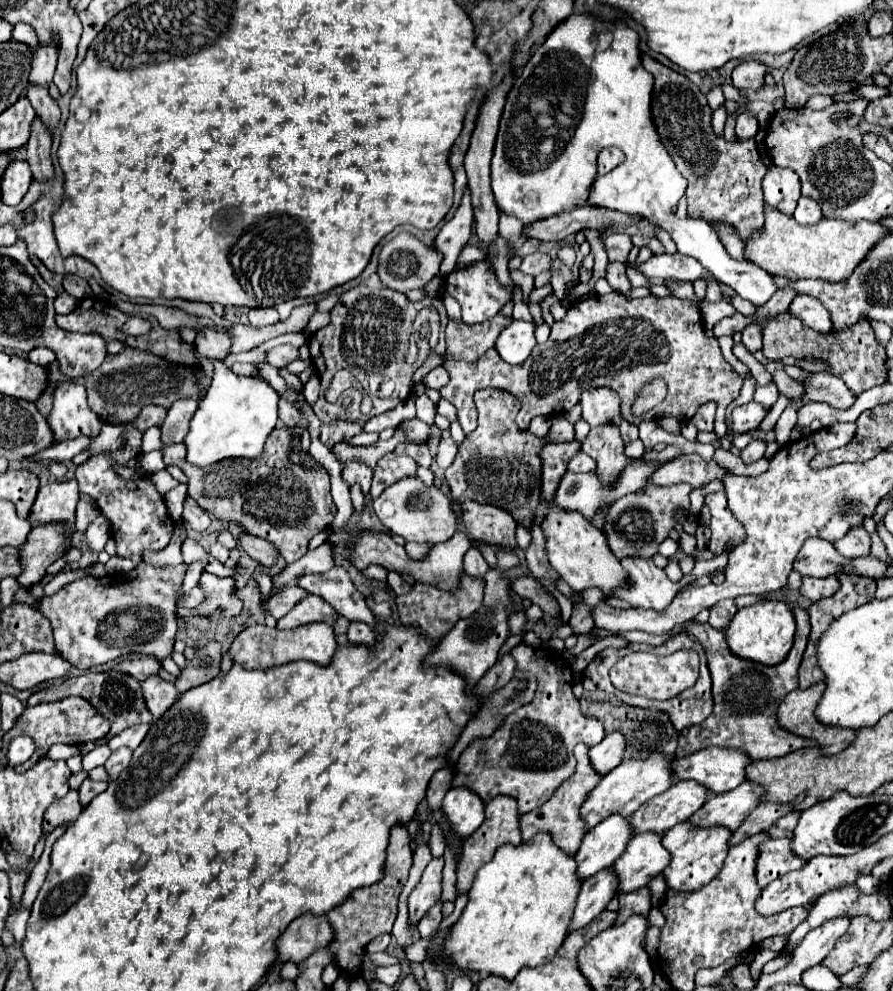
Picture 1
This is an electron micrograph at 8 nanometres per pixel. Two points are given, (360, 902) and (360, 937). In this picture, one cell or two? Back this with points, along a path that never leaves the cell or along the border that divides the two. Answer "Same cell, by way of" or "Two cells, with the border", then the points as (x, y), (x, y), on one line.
Same cell, by way of (364, 928)

